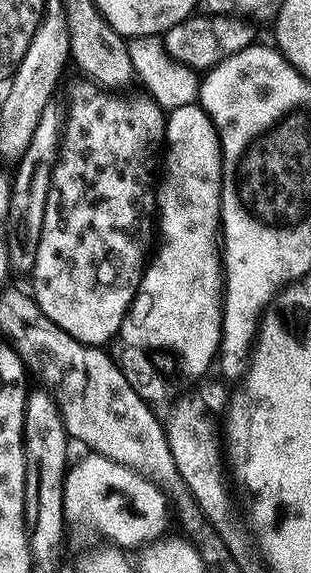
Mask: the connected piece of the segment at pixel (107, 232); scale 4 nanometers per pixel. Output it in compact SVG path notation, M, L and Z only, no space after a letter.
M95 91L99 93L79 93L75 98L72 99L71 105L69 101L69 108L67 109L67 124L63 127L63 142L59 145L59 158L57 163L53 167L53 175L51 176L51 182L49 183L49 199L45 203L45 223L41 227L41 243L37 247L37 255L35 256L35 266L31 268L29 274L29 280L31 280L31 285L35 288L35 301L37 309L50 319L53 323L57 323L57 327L61 327L61 331L65 331L69 335L73 335L73 339L77 339L82 345L94 345L96 347L106 346L106 341L116 336L118 334L121 323L125 319L127 314L127 308L133 303L135 298L135 292L139 290L139 284L143 278L143 271L145 268L145 262L149 257L149 249L147 253L147 228L152 228L153 218L157 213L157 158L161 153L161 142L164 140L165 134L167 132L167 118L165 116L164 110L159 108L159 104L156 101L151 100L150 97L146 95L140 95L140 97L135 97L131 101L131 105L127 101L122 101L119 95L112 95L107 91Z

